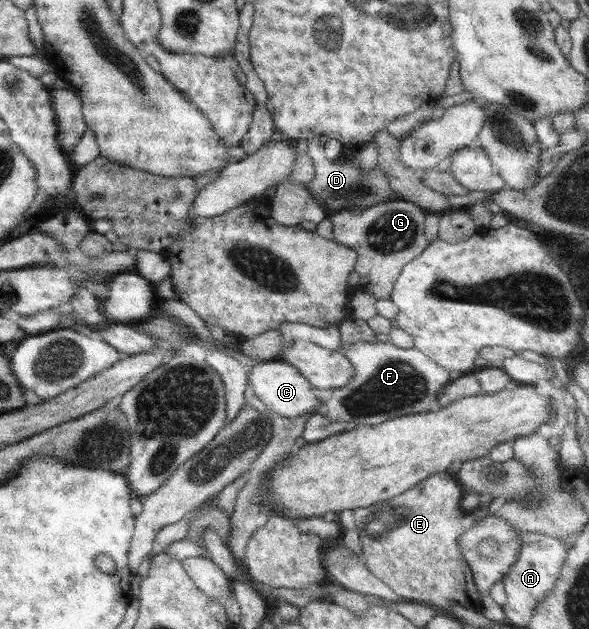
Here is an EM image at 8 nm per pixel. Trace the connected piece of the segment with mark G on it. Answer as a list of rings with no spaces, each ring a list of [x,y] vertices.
[[[403,199],[377,203],[361,214],[342,210],[329,216],[333,224],[333,240],[356,251],[354,270],[360,275],[360,288],[377,299],[389,299],[394,283],[405,264],[420,256],[429,245],[424,236],[424,222],[429,213]]]

